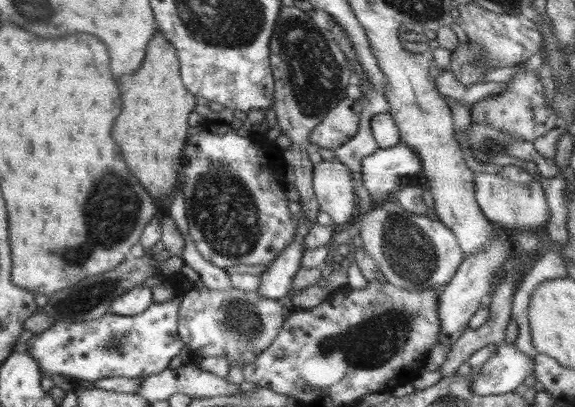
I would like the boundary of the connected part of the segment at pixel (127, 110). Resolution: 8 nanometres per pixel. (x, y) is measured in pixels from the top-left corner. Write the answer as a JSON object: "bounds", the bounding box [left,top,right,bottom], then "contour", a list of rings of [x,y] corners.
{"bounds":[111,30,197,203],"contour":[[[159,30],[155,32],[155,37],[146,47],[139,71],[119,79],[123,109],[115,119],[111,137],[121,147],[123,159],[131,173],[157,203],[179,184],[180,171],[185,162],[182,153],[189,136],[187,119],[197,105],[197,97],[183,85],[176,49]]]}

